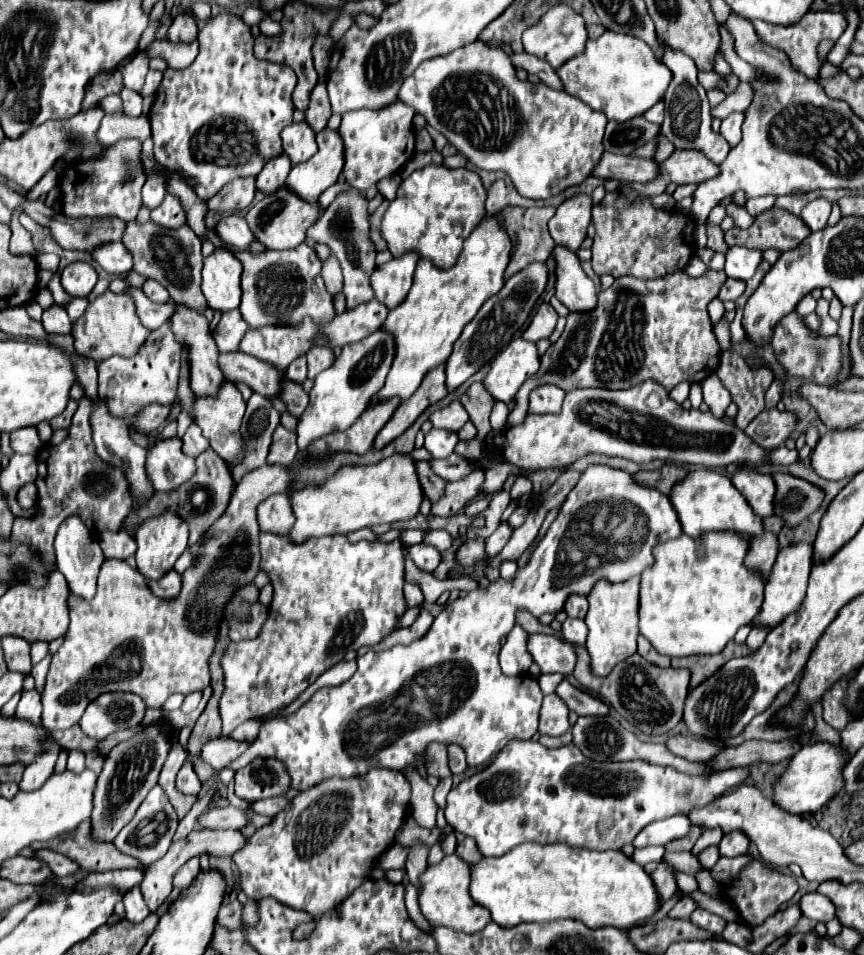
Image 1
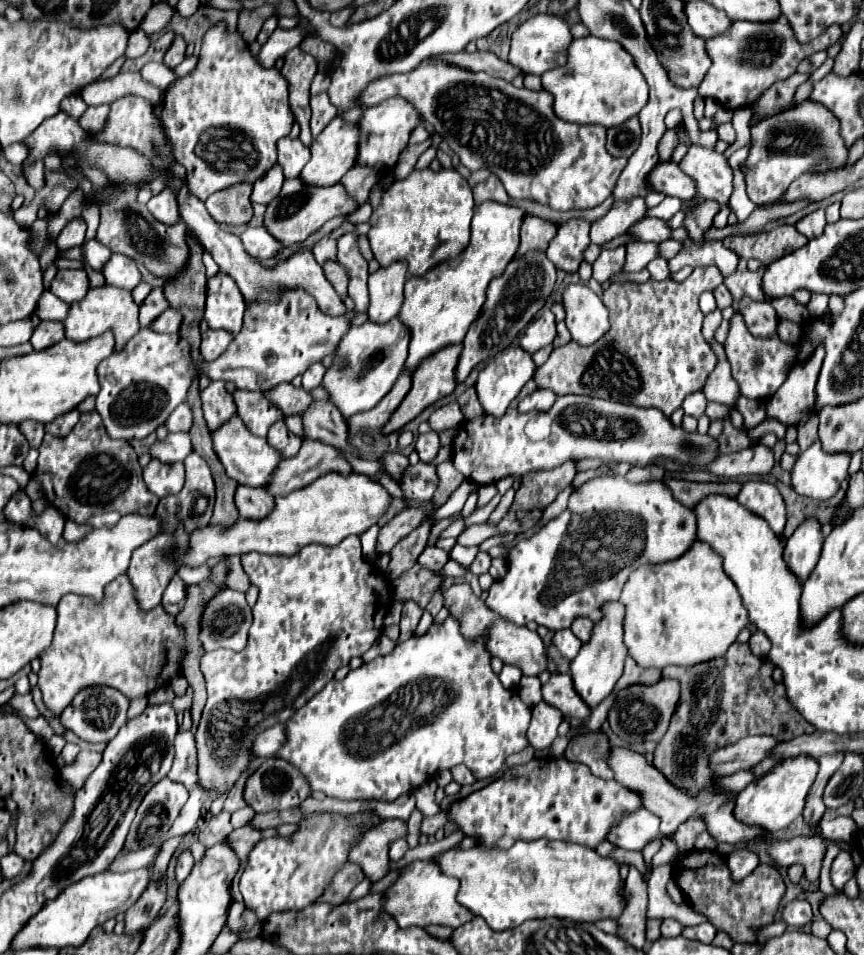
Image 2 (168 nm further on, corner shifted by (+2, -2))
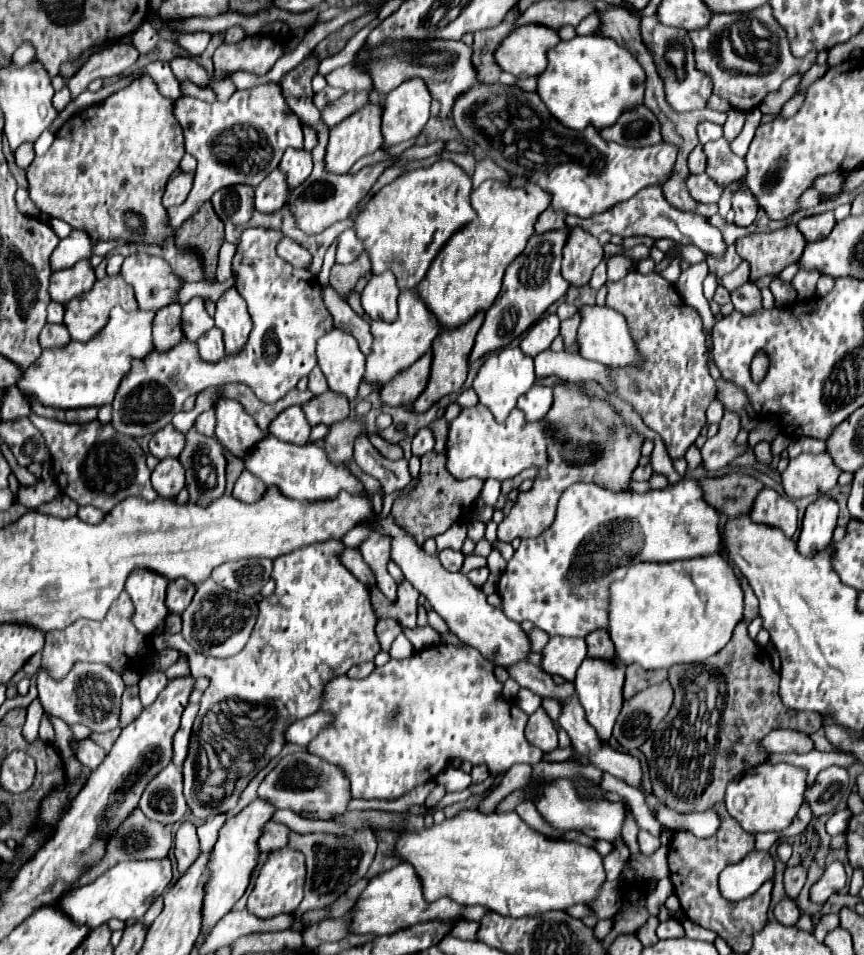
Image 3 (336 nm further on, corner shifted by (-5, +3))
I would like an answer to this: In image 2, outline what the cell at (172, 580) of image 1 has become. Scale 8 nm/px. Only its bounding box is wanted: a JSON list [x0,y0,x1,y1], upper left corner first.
[161,573,187,615]

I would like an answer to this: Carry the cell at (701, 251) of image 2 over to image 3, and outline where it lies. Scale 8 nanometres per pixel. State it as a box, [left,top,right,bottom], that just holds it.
[566,184,728,258]

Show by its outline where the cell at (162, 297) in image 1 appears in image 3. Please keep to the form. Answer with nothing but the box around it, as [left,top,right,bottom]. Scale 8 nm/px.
[154,302,184,350]

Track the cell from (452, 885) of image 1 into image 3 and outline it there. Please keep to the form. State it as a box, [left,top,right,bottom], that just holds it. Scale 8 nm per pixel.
[350,862,488,936]

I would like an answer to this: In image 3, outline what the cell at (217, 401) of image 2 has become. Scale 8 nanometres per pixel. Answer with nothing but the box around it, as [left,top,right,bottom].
[214,400,266,458]

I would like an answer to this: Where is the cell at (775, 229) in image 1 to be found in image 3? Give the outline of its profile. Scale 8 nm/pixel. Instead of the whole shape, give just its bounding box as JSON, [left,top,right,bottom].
[736,224,806,280]

